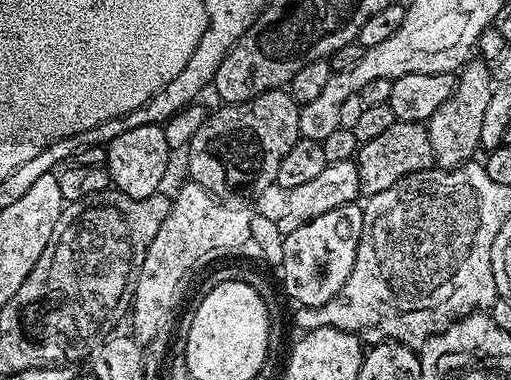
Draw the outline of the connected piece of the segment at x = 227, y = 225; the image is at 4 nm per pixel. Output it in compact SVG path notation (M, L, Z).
M192 179L186 180L186 185L177 189L177 194L172 194L170 213L163 220L163 225L155 233L155 239L151 240L145 256L140 258L141 270L138 271L137 282L134 285L134 293L131 304L131 317L133 313L133 330L131 336L138 345L148 346L148 341L153 341L161 333L161 328L169 321L173 313L173 304L177 301L177 292L185 281L185 276L196 265L204 261L213 261L224 253L237 253L244 245L250 244L251 237L251 213L250 210L236 209L233 205L224 205L220 196L214 195L204 189Z

